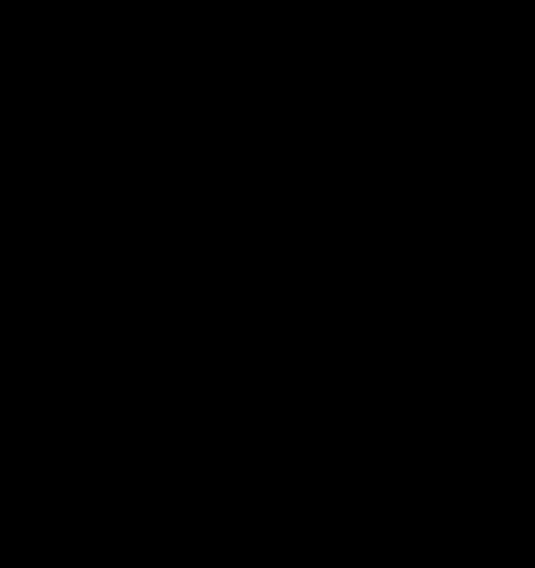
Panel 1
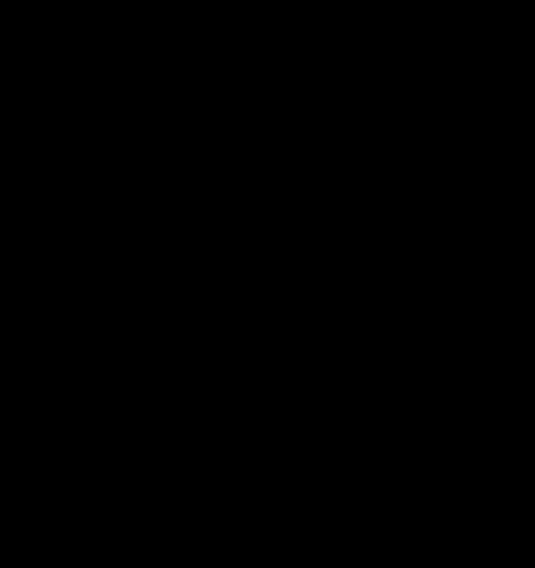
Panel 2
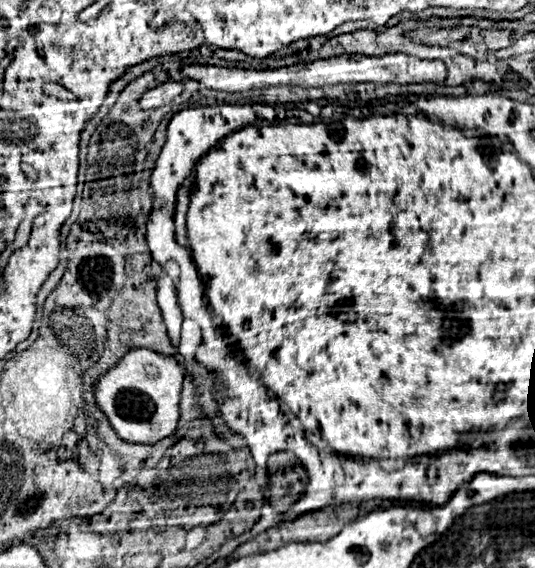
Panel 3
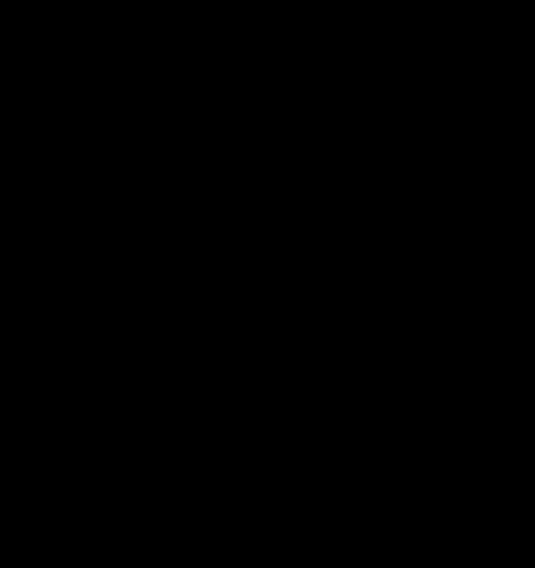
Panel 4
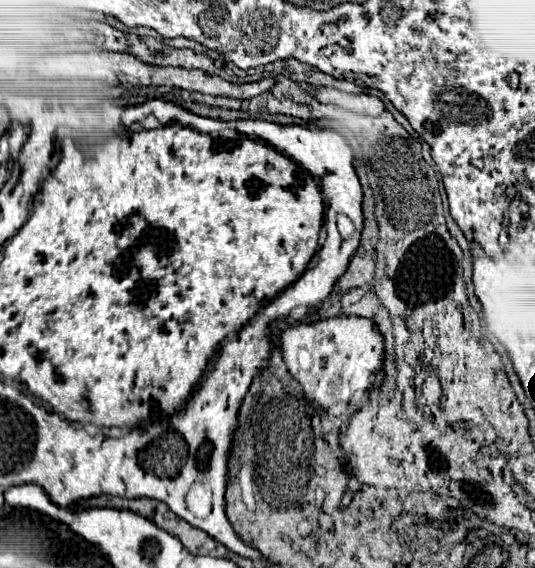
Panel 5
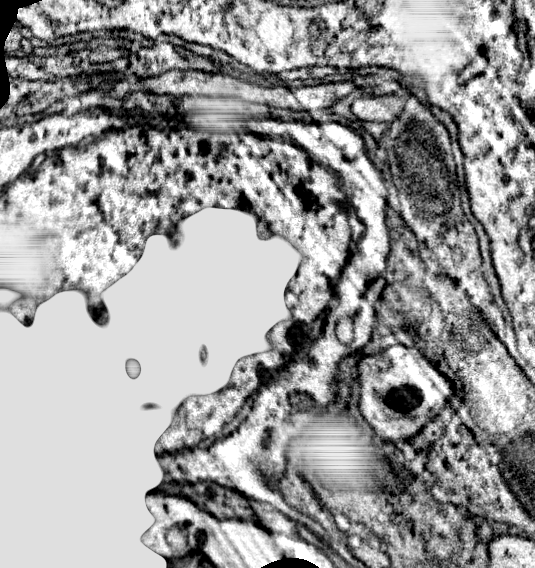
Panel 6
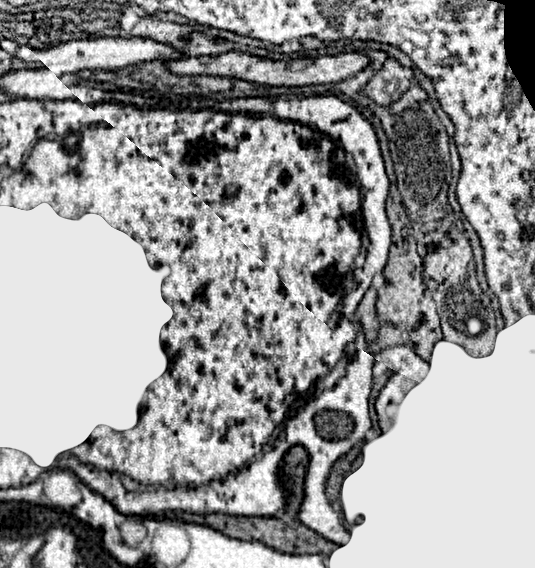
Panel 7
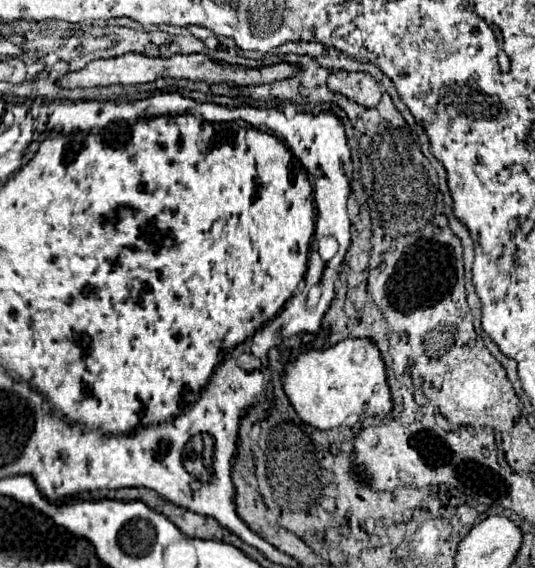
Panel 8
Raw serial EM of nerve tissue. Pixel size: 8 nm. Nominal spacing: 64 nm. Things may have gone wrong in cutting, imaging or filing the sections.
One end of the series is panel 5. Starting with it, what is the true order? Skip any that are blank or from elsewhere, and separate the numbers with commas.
5, 8, 3, 6, 7

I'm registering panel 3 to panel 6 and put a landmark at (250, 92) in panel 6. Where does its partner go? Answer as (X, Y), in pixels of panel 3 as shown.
(270, 78)

